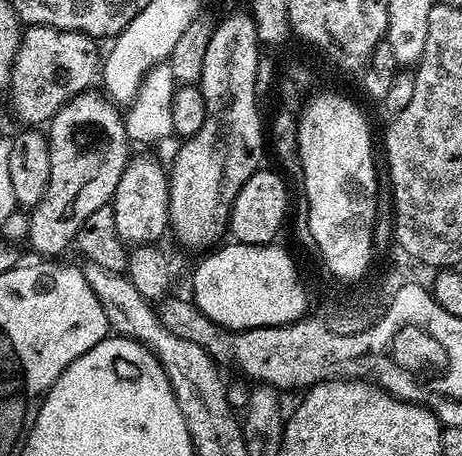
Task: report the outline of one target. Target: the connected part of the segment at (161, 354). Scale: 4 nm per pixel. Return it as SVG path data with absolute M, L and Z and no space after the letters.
M92 261L86 262L82 270L85 279L89 282L89 287L92 287L93 293L97 295L105 311L110 330L118 336L141 342L161 363L166 378L173 387L174 398L177 399L177 407L185 418L189 435L195 433L195 421L203 421L203 417L195 417L195 415L234 411L227 397L227 389L220 373L222 370L215 358L208 355L207 349L190 342L189 339L173 335L168 328L165 328L159 319L158 312L124 274L106 271Z

